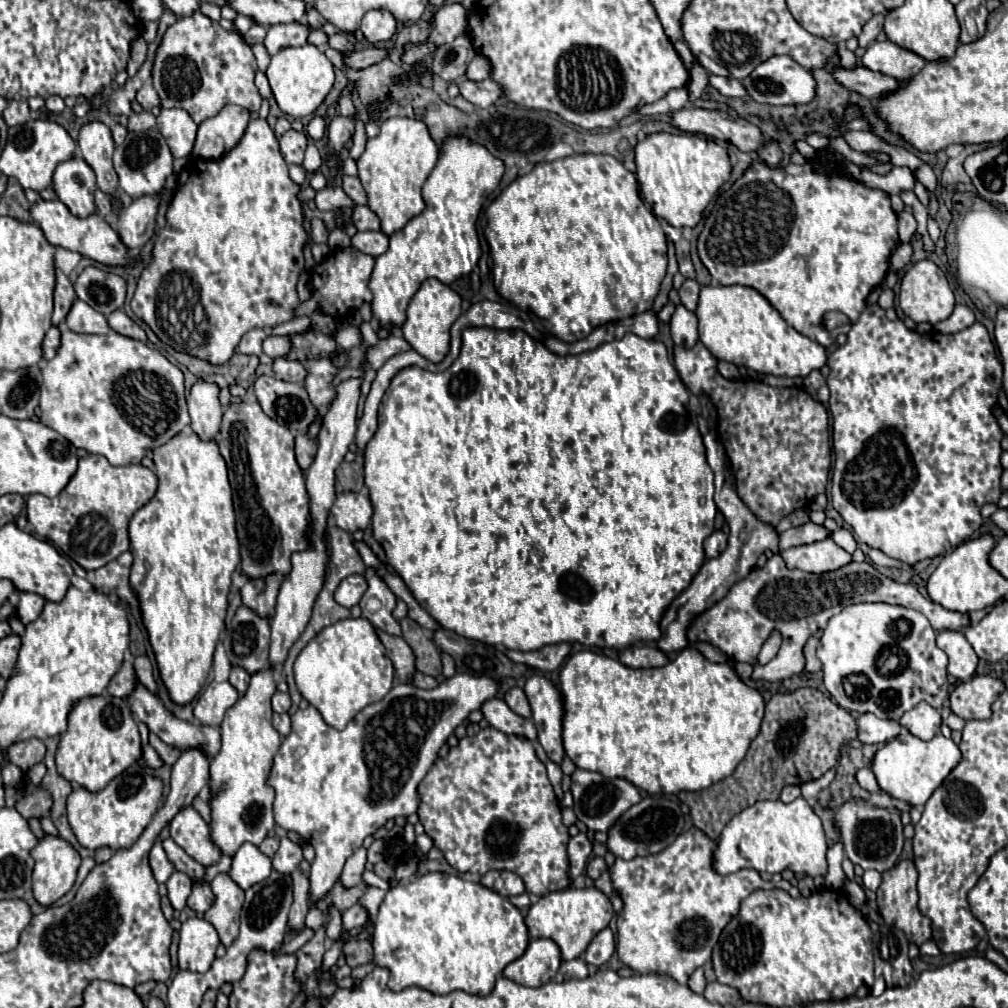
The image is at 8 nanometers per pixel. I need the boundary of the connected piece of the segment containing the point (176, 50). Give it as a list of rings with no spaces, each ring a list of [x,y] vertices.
[[[196,11],[166,29],[152,63],[152,85],[158,91],[160,107],[184,109],[194,123],[202,123],[228,103],[258,111],[262,97],[254,85],[254,73],[252,47],[238,33],[222,29],[216,21]]]

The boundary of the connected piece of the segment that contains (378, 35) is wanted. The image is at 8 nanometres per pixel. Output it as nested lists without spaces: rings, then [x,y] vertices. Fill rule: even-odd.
[[[374,9],[368,11],[362,19],[360,31],[364,33],[364,37],[370,43],[378,43],[378,41],[388,41],[394,33],[396,33],[396,19],[390,11],[386,9]]]

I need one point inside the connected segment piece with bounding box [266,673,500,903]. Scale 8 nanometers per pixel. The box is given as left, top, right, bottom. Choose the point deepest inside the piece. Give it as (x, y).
(321, 776)

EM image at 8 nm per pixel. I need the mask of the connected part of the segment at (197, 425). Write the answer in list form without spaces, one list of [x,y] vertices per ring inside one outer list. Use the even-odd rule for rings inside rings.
[[[198,381],[190,389],[188,413],[192,417],[192,431],[202,441],[214,441],[220,431],[220,421],[224,415],[218,401],[218,385]]]

